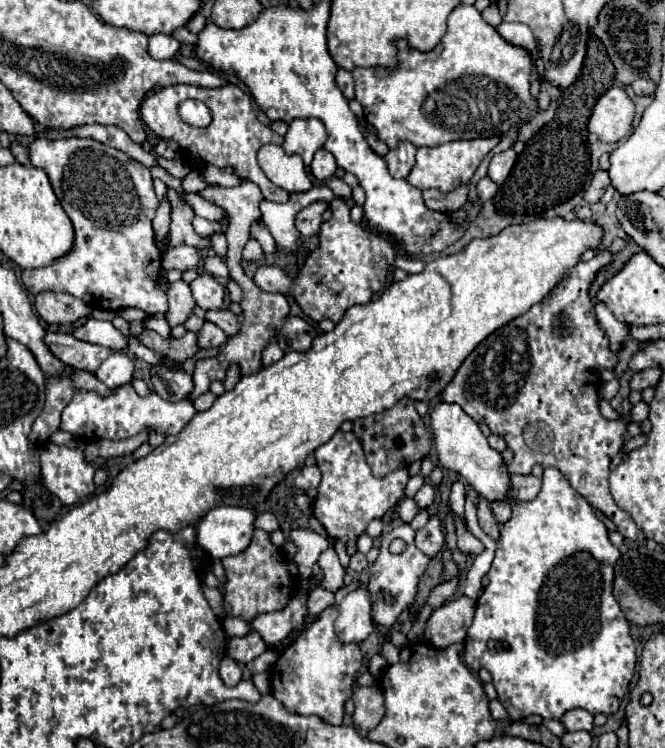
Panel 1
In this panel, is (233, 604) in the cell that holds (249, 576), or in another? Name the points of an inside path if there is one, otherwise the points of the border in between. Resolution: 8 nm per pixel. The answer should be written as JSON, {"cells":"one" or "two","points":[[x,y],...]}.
{"cells":"one","points":[[235,597]]}

